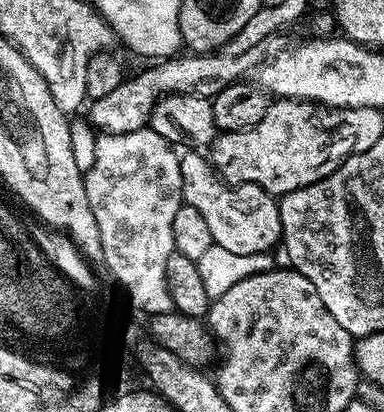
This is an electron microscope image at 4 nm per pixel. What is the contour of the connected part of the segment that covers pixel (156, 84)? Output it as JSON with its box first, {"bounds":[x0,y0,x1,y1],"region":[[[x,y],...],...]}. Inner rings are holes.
{"bounds":[87,35,285,134],"region":[[[273,35],[261,40],[240,56],[231,56],[224,52],[201,55],[183,54],[148,65],[151,67],[141,74],[126,77],[110,95],[94,99],[88,105],[90,108],[87,120],[94,129],[107,134],[126,134],[144,129],[148,125],[152,109],[162,95],[183,94],[211,100],[223,88],[248,77],[260,69],[263,63],[277,57],[285,48],[283,39],[282,35]]]}

